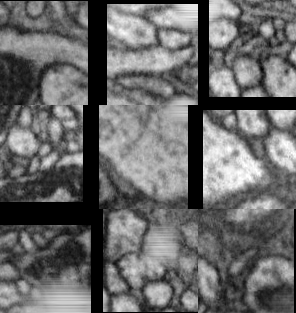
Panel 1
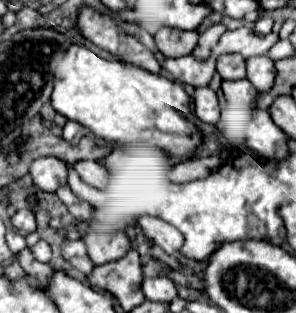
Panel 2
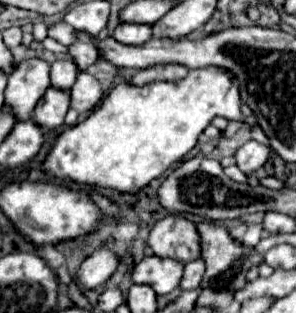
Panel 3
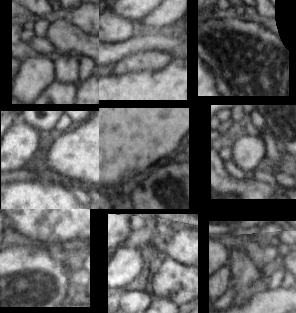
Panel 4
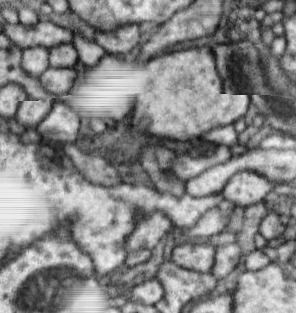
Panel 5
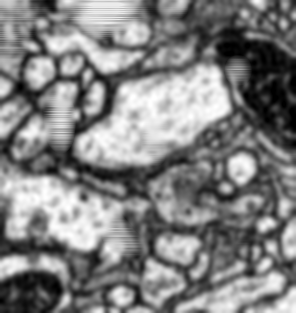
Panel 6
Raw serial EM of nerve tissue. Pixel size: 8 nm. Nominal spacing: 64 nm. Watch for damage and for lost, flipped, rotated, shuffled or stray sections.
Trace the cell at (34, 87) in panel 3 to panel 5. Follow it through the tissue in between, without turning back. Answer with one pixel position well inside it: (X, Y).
(35, 61)

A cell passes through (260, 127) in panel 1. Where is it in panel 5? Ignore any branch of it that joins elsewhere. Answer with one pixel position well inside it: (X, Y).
(56, 80)

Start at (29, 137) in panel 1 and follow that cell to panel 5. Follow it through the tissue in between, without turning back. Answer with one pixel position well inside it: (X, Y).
(245, 190)

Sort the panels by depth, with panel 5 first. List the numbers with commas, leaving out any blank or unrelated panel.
5, 2, 6, 4, 3, 1

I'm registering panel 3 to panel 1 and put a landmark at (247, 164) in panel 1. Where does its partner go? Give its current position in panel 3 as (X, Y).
(53, 159)

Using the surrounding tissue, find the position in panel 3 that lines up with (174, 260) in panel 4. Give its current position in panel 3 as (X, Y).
(154, 255)

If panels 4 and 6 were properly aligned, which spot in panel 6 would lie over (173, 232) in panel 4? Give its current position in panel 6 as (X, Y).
(153, 227)

